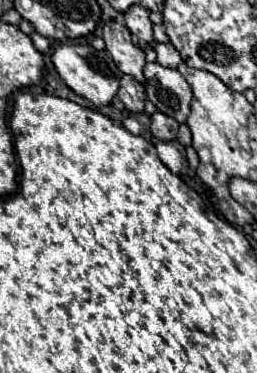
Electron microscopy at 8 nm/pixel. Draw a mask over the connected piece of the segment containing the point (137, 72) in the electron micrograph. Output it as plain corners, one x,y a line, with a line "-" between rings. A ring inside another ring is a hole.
110,21
104,25
104,43
106,43
106,51
112,55
116,67
124,73
124,75
130,75
132,79
144,83
144,65
146,65
146,57
144,57
144,51
140,47
136,47
132,43
132,37
130,37
130,31
122,25
122,31
120,31
120,25
116,21

